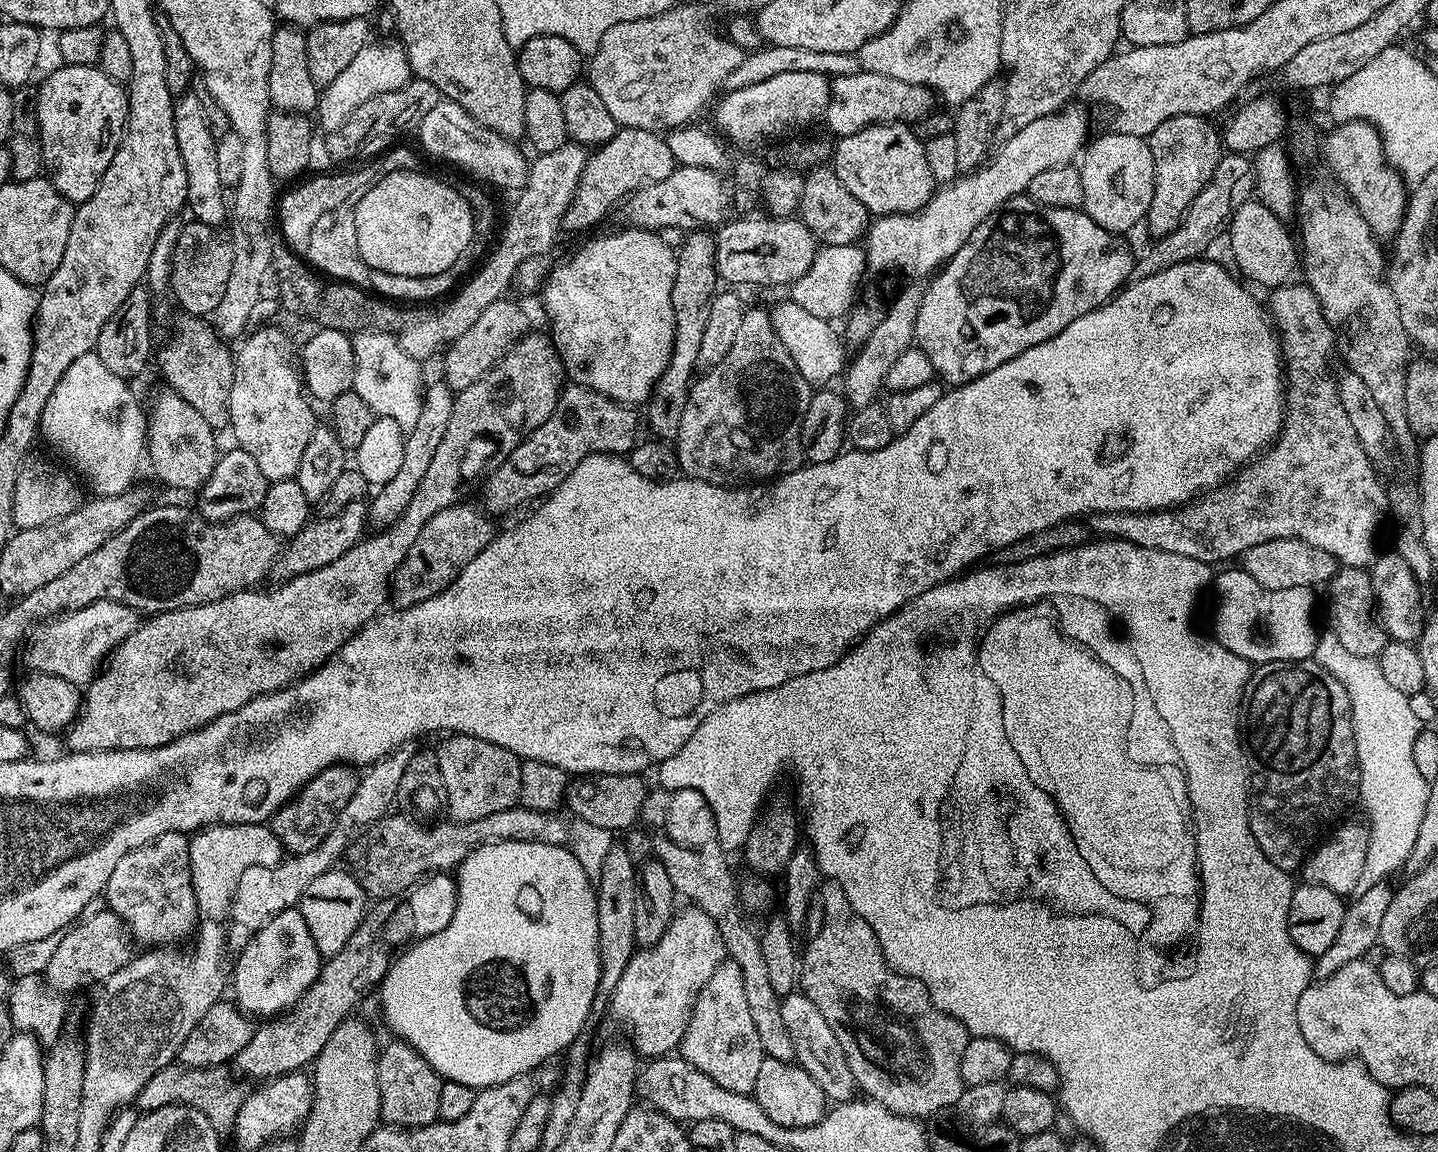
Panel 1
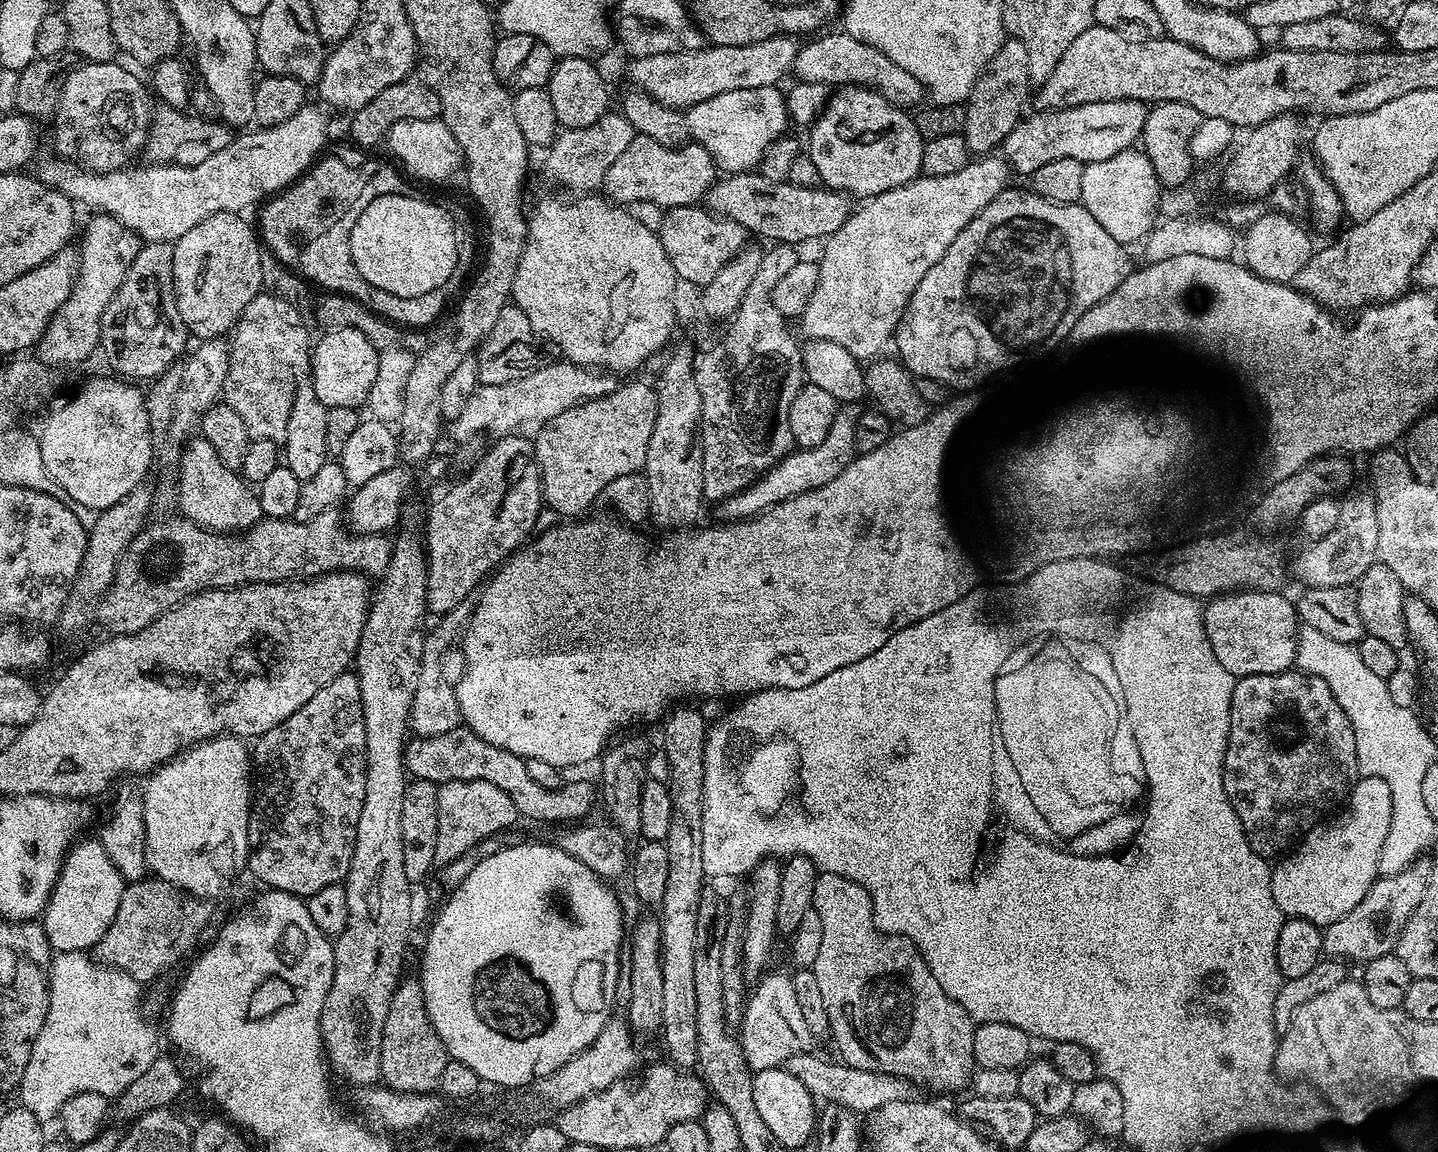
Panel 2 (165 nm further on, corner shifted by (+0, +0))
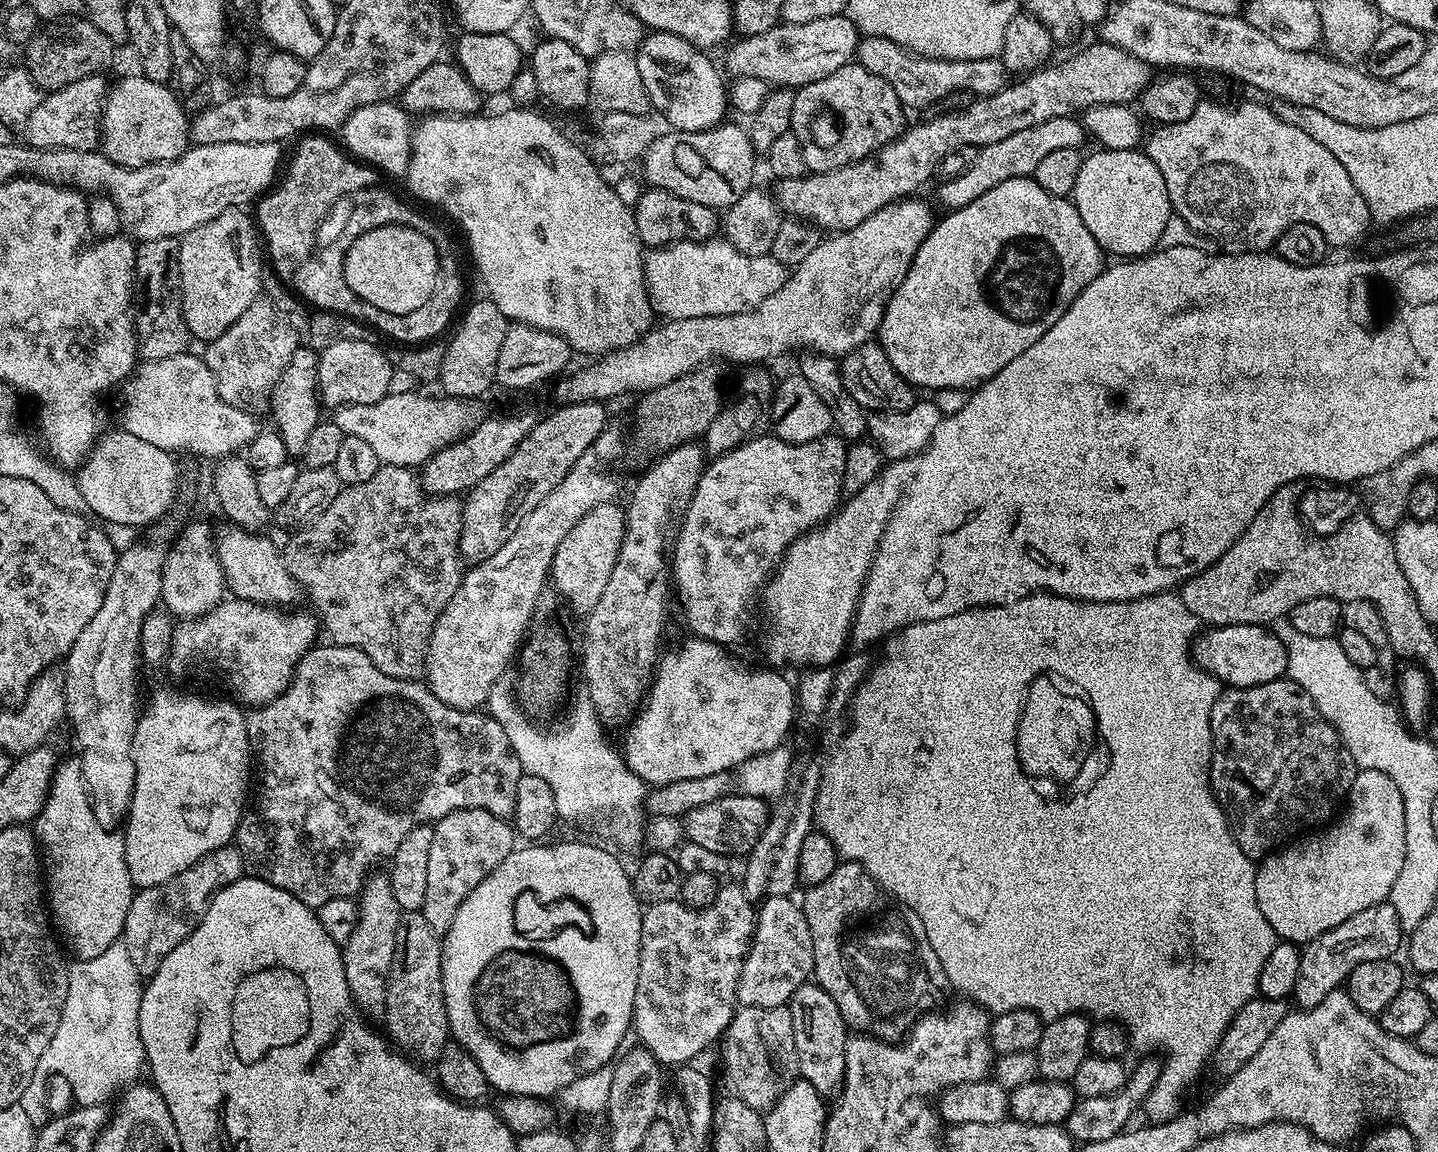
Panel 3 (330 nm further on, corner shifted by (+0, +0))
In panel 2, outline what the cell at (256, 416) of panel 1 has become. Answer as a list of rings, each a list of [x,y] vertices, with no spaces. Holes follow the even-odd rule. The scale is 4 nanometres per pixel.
[[[267,294],[252,299],[250,306],[246,306],[246,310],[237,320],[230,336],[230,370],[226,374],[222,400],[234,409],[238,418],[242,418],[242,422],[246,422],[246,430],[252,440],[269,440],[283,445],[286,424],[290,422],[290,410],[294,406],[294,394],[298,385],[310,372],[308,332],[310,328],[305,324],[304,317],[288,300]]]

